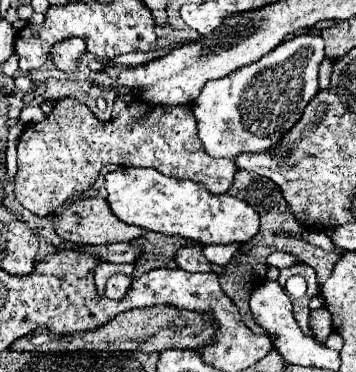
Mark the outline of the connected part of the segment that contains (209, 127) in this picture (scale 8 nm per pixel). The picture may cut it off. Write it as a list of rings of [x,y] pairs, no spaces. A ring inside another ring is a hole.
[[[296,36],[282,42],[268,56],[230,72],[220,80],[208,82],[192,104],[192,112],[198,120],[198,136],[206,154],[212,158],[230,158],[234,162],[242,152],[264,152],[272,148],[300,120],[306,104],[318,94],[318,72],[320,62],[325,59],[324,48],[324,40],[320,36]]]

